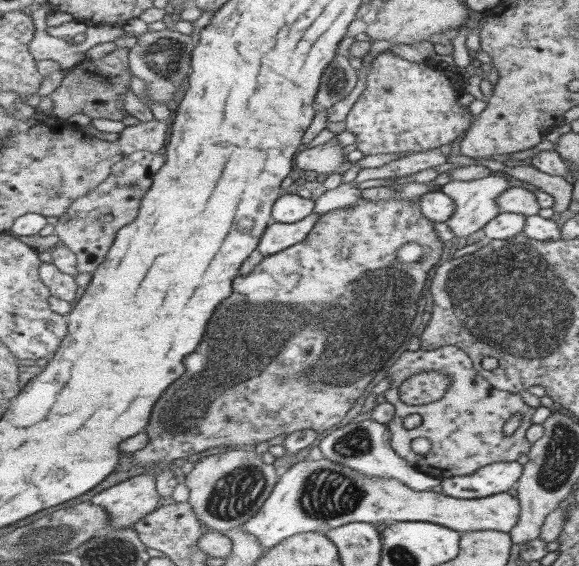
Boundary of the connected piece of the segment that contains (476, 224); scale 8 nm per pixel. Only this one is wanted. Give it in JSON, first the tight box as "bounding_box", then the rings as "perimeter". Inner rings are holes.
{"bounding_box":[442,173,513,238],"perimeter":[[[492,173],[487,178],[480,180],[470,180],[469,182],[452,181],[443,186],[442,190],[449,194],[458,206],[454,216],[447,222],[457,238],[468,238],[468,236],[476,234],[478,230],[486,228],[488,223],[492,223],[492,220],[500,216],[499,196],[503,195],[508,189],[513,188],[512,184],[506,180],[505,175],[505,173]]]}

